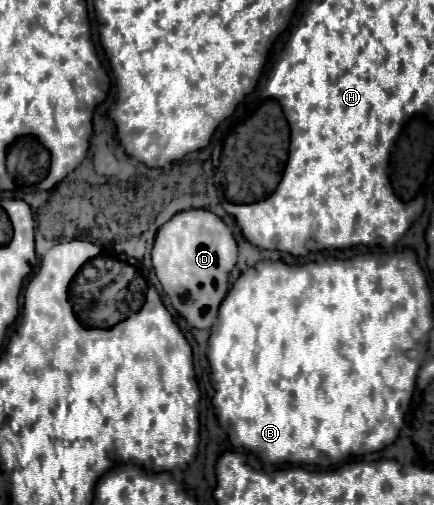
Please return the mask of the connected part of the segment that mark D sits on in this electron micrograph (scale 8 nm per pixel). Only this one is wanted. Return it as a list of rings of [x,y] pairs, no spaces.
[[[187,210],[187,212],[175,214],[169,222],[165,222],[159,228],[155,244],[153,244],[153,268],[155,268],[157,280],[161,282],[163,294],[167,296],[173,310],[181,318],[185,318],[187,324],[193,328],[213,326],[219,304],[223,302],[223,296],[227,294],[227,274],[235,266],[235,262],[237,262],[237,242],[233,234],[221,222],[221,218],[217,218],[213,212],[207,212],[207,210]]]

